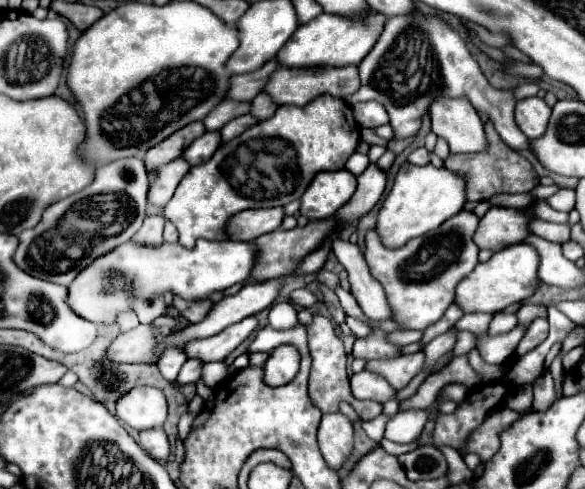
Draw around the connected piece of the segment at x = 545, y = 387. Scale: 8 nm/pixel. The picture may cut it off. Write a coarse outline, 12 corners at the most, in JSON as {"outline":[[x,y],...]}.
{"outline":[[552,375],[534,381],[534,411],[546,411],[556,399]]}

